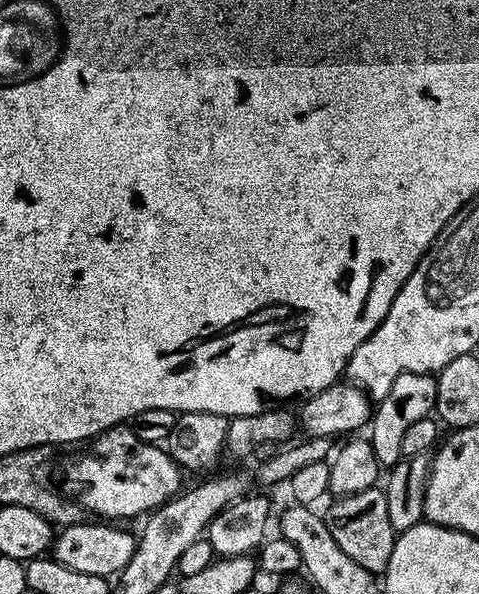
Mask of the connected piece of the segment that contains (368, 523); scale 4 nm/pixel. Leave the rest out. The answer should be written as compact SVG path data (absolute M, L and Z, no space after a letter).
M379 486L362 489L362 493L339 496L328 507L328 515L323 521L330 529L330 537L338 541L338 549L346 553L346 557L354 557L362 569L374 576L379 576L388 568L390 553L394 553L397 532L390 525L390 513L386 509L386 497Z

